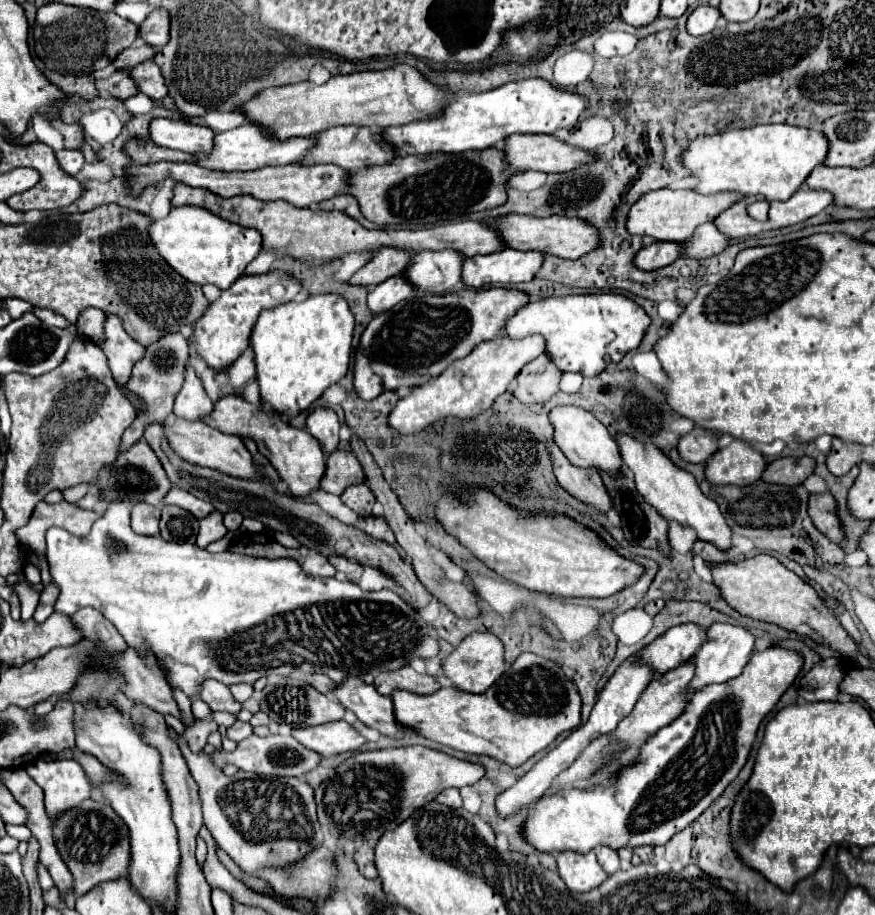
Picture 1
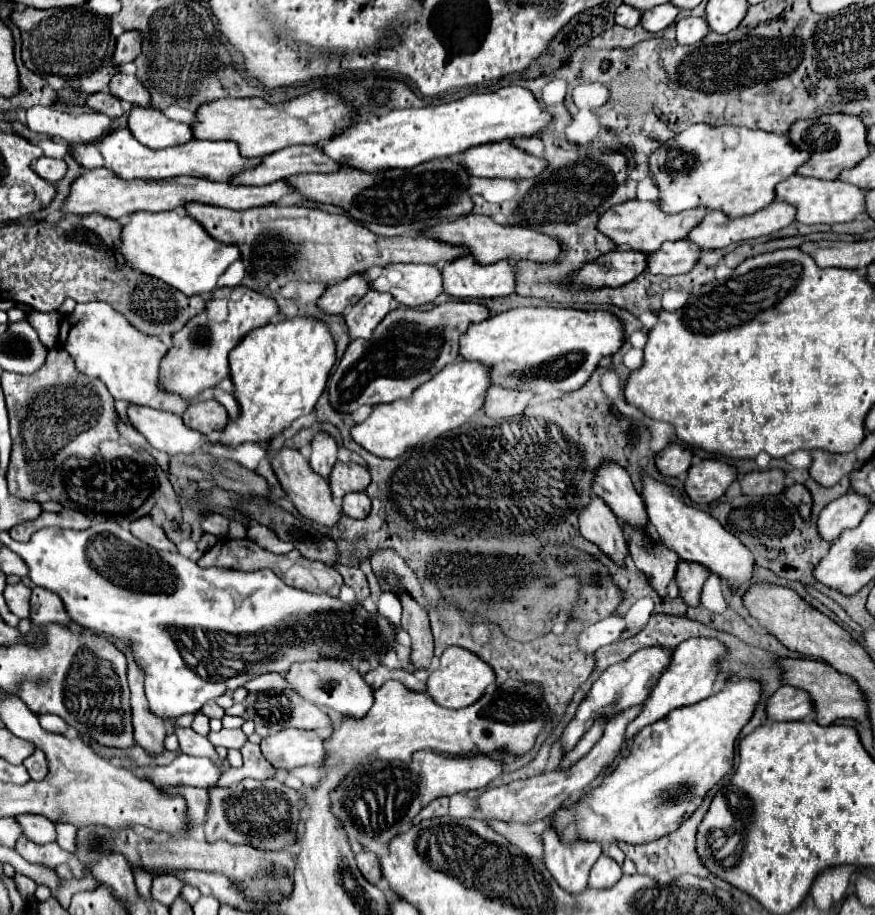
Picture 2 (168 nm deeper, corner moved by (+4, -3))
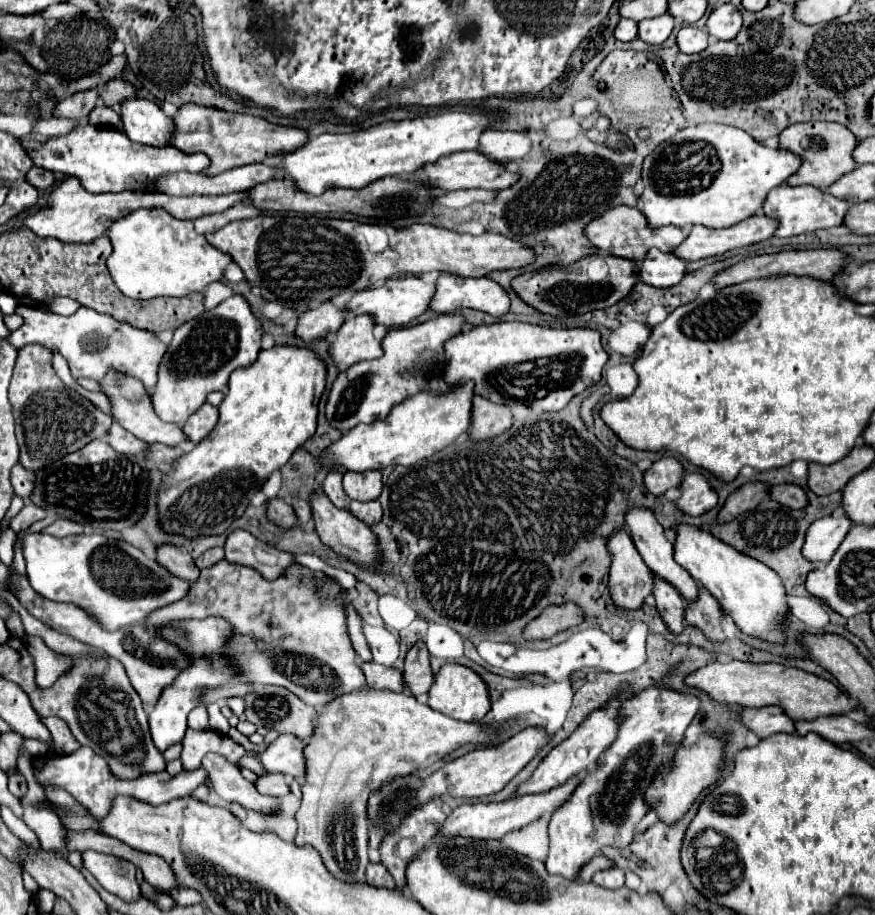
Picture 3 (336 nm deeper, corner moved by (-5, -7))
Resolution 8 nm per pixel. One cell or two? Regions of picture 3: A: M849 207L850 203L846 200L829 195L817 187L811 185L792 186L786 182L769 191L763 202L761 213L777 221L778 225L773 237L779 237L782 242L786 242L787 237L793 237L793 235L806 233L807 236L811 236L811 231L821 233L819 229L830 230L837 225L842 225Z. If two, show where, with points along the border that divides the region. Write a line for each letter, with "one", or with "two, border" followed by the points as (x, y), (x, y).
A: one

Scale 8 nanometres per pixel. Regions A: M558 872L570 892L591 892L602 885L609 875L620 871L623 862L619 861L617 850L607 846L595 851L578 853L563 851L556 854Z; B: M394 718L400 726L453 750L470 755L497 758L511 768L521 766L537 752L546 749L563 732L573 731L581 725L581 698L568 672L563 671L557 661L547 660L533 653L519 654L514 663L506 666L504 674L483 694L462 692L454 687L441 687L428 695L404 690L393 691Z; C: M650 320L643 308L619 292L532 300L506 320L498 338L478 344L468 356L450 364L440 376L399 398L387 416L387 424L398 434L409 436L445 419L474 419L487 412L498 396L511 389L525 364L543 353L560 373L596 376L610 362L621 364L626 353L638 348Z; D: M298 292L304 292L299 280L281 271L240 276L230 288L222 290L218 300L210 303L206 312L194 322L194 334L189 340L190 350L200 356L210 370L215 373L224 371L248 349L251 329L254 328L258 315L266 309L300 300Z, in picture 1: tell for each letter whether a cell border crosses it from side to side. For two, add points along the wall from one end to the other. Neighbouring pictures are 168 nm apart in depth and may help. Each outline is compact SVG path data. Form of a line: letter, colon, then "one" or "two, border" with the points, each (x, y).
A: two, border (595, 851), (594, 853), (599, 865), (609, 874)
B: one
C: two, border (500, 336), (516, 339), (530, 334), (539, 334), (544, 343), (543, 352)
D: one

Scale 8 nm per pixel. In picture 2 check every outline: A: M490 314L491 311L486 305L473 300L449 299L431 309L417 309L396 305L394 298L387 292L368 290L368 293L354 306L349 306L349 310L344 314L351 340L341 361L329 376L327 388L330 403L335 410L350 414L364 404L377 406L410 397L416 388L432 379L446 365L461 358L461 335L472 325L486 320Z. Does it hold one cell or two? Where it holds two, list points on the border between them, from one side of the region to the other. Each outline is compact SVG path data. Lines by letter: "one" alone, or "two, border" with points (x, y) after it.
A: two, border (396, 305), (377, 323), (367, 339), (357, 337), (351, 340)

